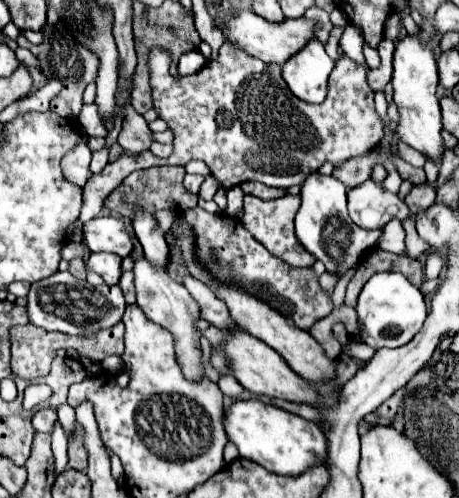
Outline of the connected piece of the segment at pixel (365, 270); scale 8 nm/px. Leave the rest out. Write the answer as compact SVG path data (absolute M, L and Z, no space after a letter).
M376 249L370 251L346 287L346 303L350 307L356 305L360 287L378 271L404 271L404 275L408 277L408 269L406 267L402 269L402 255L392 255L388 251L376 251Z

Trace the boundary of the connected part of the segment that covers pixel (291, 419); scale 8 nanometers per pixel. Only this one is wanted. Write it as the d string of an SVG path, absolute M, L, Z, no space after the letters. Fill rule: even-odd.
M236 401L230 411L226 413L226 431L228 431L228 439L232 443L236 443L240 457L246 457L250 461L256 461L260 465L264 465L264 469L276 473L276 475L286 475L286 477L296 477L302 475L304 471L316 467L316 465L324 465L324 459L328 457L328 439L324 439L324 431L314 425L312 421L306 421L302 417L296 417L288 411L280 411L278 407L266 405L262 401Z

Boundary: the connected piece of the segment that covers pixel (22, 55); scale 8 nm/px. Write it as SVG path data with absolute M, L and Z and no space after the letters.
M17 47L15 50L16 57L19 61L23 62L29 67L36 67L40 69L40 63L38 59L30 52L30 50L26 49L26 52L23 48Z

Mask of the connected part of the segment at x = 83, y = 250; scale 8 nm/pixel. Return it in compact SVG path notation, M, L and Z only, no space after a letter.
M68 243L62 251L64 251L64 259L68 259L68 261L74 259L74 257L82 257L82 261L86 263L86 259L90 255L90 251L84 243Z

